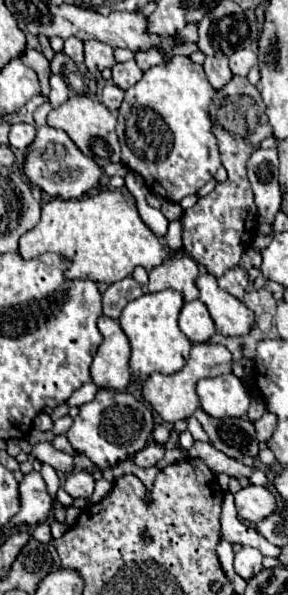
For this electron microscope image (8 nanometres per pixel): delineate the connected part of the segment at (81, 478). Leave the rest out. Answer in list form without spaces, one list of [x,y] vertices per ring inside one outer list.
[[[72,471],[68,473],[66,477],[66,483],[64,483],[64,489],[74,497],[84,497],[88,499],[92,493],[94,493],[94,485],[96,485],[96,479],[90,471]]]

